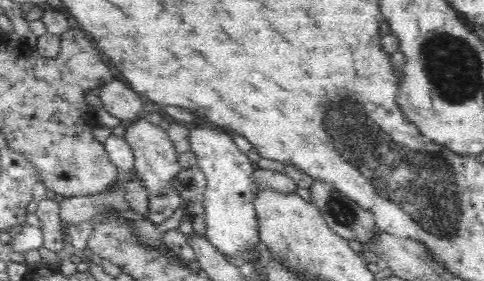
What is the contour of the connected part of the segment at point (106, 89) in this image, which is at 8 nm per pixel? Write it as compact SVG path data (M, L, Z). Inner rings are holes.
M112 78L100 87L99 97L103 107L121 121L133 121L142 115L142 97L126 81Z

